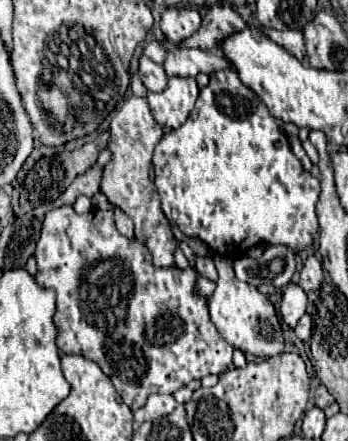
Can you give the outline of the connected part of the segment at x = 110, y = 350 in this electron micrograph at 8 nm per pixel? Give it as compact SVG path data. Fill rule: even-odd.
M71 205L49 211L37 241L35 259L35 281L57 293L57 313L53 319L57 327L57 347L63 353L75 353L95 361L113 381L117 393L131 411L143 407L153 393L175 393L193 379L227 371L233 347L211 323L207 301L193 295L197 273L191 267L153 267L147 247L139 241L129 241L115 229L113 211L93 209L85 215L77 215Z

